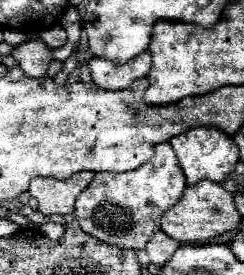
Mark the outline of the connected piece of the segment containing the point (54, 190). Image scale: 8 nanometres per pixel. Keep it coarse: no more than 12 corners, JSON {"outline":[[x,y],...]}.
{"outline":[[94,172],[34,178],[30,196],[46,216],[74,212]]}

